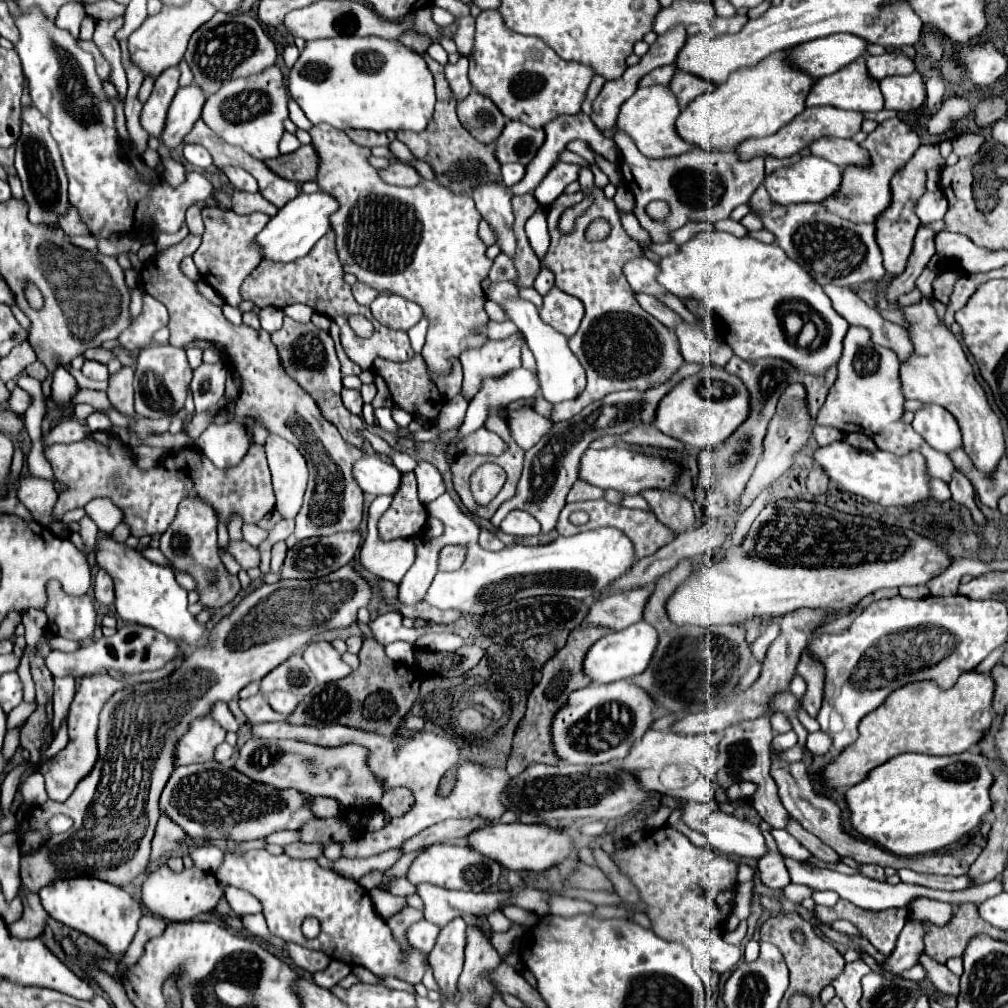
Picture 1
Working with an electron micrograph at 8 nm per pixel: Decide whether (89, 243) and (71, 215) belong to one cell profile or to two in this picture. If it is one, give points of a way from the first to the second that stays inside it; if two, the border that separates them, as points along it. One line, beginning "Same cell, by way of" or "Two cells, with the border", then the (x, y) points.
Two cells, with the border (68, 236), (85, 236), (86, 234), (90, 233)

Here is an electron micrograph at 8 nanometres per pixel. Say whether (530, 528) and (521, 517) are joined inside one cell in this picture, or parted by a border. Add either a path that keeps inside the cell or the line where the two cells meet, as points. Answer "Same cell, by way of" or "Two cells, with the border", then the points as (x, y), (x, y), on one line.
Same cell, by way of (524, 524)

